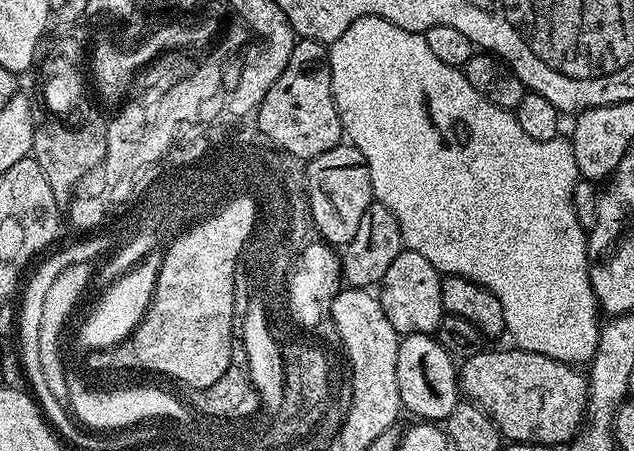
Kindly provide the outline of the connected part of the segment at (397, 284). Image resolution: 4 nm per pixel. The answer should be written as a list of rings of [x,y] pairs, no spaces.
[[[403,250],[392,262],[392,266],[388,266],[388,274],[384,274],[380,285],[382,309],[384,314],[388,314],[388,322],[392,322],[392,326],[400,334],[437,333],[438,324],[444,315],[440,298],[441,285],[442,276],[432,266],[432,262],[428,262],[428,258]]]

